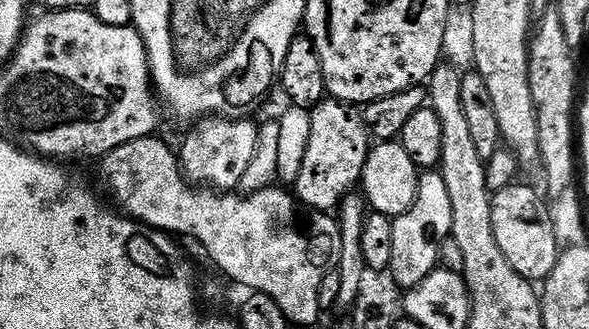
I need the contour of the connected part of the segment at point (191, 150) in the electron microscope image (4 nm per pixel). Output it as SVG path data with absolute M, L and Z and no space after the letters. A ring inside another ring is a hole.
M209 119L204 122L205 134L201 145L195 138L189 137L179 145L179 160L182 170L194 186L210 191L233 191L240 186L247 166L255 155L253 131L257 127L252 120L233 121L229 119Z

